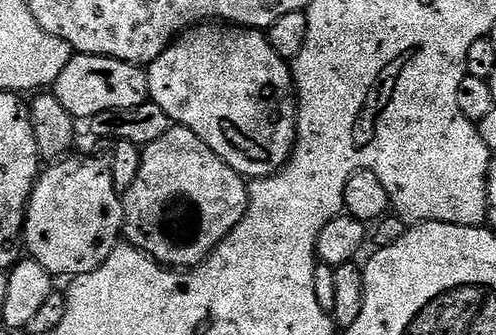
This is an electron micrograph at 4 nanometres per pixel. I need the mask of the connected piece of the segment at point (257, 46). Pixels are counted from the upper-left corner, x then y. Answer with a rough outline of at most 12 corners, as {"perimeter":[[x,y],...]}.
{"perimeter":[[210,21],[150,62],[149,102],[250,181],[289,163],[291,64]]}

